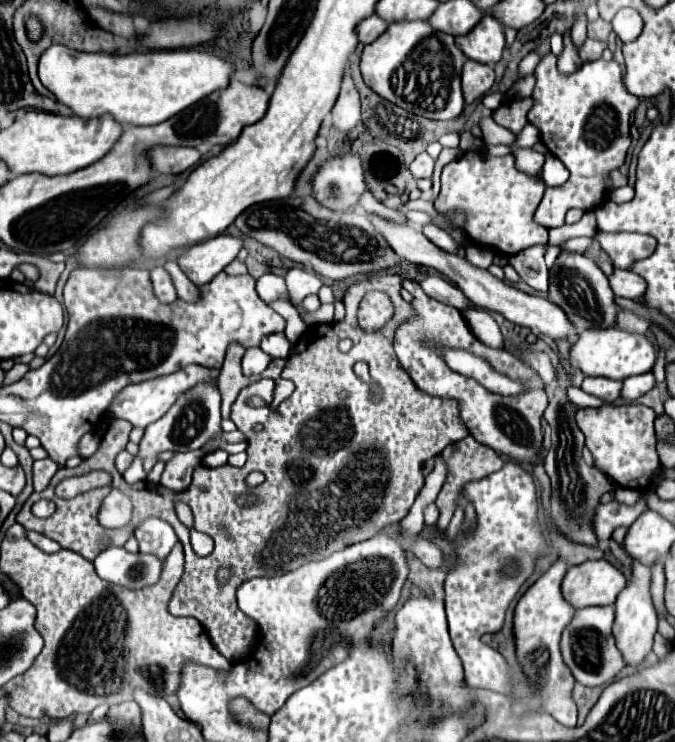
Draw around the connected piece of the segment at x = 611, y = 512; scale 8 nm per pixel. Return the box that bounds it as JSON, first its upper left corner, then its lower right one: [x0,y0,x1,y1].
[592,493,646,541]

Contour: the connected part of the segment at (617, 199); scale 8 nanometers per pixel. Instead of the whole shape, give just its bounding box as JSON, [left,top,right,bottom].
[610,185,634,203]

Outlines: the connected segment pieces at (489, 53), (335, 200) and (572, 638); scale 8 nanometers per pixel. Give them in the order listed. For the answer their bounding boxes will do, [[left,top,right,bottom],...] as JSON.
[[456,15,506,65],[314,153,366,211],[560,605,626,687]]

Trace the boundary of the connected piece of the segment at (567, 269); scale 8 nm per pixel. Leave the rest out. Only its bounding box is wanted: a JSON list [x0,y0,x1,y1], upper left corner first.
[550,253,616,329]

